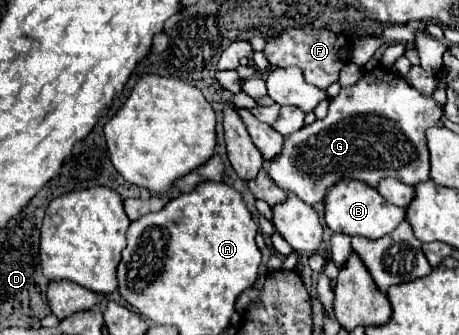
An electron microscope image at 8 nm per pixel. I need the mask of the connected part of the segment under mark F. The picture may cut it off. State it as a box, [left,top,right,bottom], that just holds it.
[264,24,348,90]

